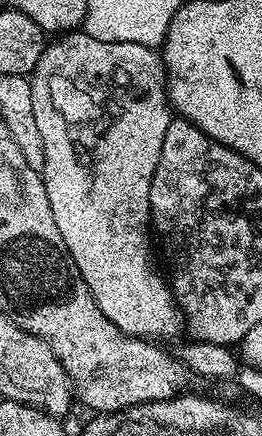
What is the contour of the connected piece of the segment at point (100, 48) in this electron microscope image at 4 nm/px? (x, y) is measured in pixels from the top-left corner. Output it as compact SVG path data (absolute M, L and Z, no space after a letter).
M74 30L50 39L45 45L43 54L35 66L29 85L31 86L31 103L35 109L35 123L39 125L39 134L43 137L43 158L45 165L40 173L45 181L47 202L51 202L51 214L55 214L55 226L59 226L59 234L63 234L63 242L67 242L67 250L79 266L79 274L83 282L91 290L99 310L123 334L138 336L140 340L150 342L165 342L173 340L183 332L183 313L177 307L173 289L167 283L166 277L157 273L157 264L153 261L153 248L149 245L151 233L151 213L149 199L151 198L151 178L155 174L155 166L159 166L159 154L163 150L163 138L167 138L167 126L171 119L169 107L169 89L165 79L165 62L162 53L157 48L148 48L139 42L99 42L99 38L91 38L83 30Z

